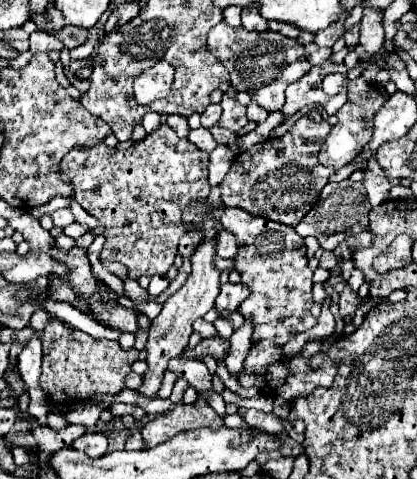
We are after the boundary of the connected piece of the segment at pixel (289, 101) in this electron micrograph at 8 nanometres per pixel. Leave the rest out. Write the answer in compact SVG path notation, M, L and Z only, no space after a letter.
M327 59L323 65L317 65L317 67L311 67L309 73L291 83L285 91L287 99L285 99L285 105L283 105L283 113L285 113L285 119L295 115L299 109L303 107L309 107L309 105L323 105L323 109L327 111L327 115L333 115L335 109L339 109L343 103L347 101L347 93L337 94L334 96L325 95L321 91L321 81L327 73L347 73L347 65L345 63L333 63L331 59Z

